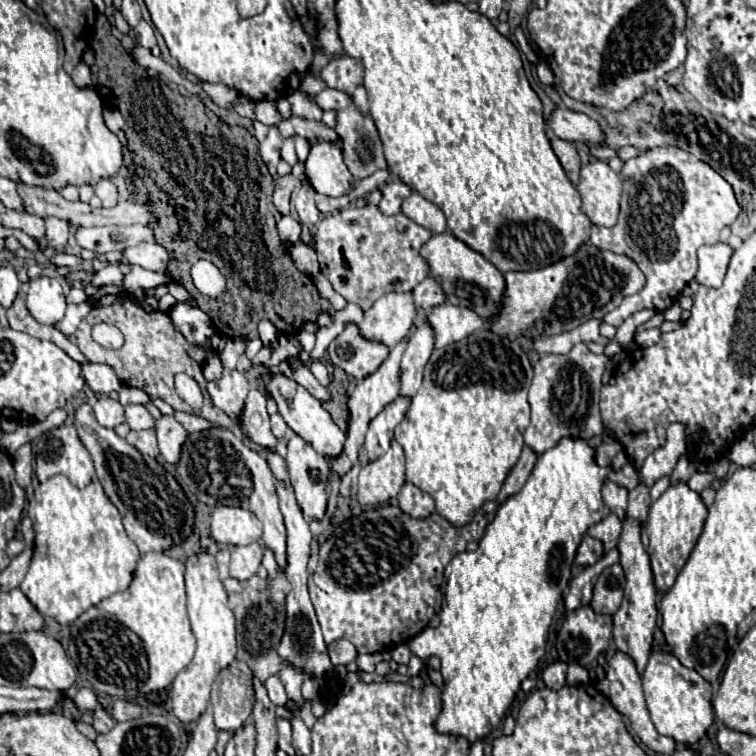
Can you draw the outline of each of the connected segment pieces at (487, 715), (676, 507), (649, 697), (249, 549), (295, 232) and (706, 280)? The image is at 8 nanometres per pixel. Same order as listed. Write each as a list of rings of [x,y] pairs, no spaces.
[[[562,438],[558,446],[540,454],[524,488],[498,506],[498,512],[488,524],[476,552],[456,554],[446,566],[440,612],[440,624],[444,628],[424,628],[408,642],[412,654],[420,660],[438,656],[442,662],[440,672],[444,676],[444,692],[442,712],[436,720],[438,732],[460,734],[470,742],[490,734],[512,704],[522,678],[526,678],[544,656],[548,626],[556,614],[562,590],[570,582],[570,568],[576,558],[578,544],[590,526],[606,518],[606,504],[602,500],[604,480],[640,482],[636,474],[626,478],[622,470],[598,466],[594,452],[594,446],[584,438]]]
[[[678,482],[670,486],[656,502],[652,502],[650,514],[646,520],[646,534],[650,538],[648,556],[652,562],[654,584],[660,592],[666,592],[672,588],[678,572],[690,558],[690,552],[694,550],[698,536],[702,534],[706,516],[708,516],[708,508],[704,506],[702,496],[696,490],[692,490],[686,482]]]
[[[652,652],[648,666],[642,674],[642,684],[652,722],[662,736],[670,736],[678,744],[692,746],[712,726],[714,722],[714,710],[710,702],[712,686],[696,670],[684,668],[674,654]]]
[[[248,544],[248,546],[234,546],[232,548],[232,560],[230,560],[230,576],[244,582],[250,580],[262,562],[262,546],[260,544]]]
[[[282,216],[276,226],[278,226],[280,240],[282,240],[284,244],[298,244],[298,242],[300,242],[302,226],[300,226],[298,220],[294,220],[292,216]]]
[[[716,242],[712,246],[702,246],[698,250],[698,274],[696,274],[696,282],[710,286],[710,288],[720,288],[730,256],[732,256],[732,248],[728,244]]]

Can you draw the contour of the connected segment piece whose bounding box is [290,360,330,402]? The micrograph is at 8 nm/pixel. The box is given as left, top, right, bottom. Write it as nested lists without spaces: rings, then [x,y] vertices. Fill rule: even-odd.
[[[290,360],[290,366],[292,366],[292,370],[294,370],[294,380],[296,380],[300,386],[304,386],[316,400],[320,400],[320,402],[330,400],[330,392],[326,392],[326,388],[314,378],[314,374],[312,374],[306,366],[302,366],[302,364],[296,362],[296,360]]]

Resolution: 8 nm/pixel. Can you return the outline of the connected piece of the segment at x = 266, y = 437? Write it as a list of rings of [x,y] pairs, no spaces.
[[[250,390],[246,398],[246,408],[240,418],[240,428],[244,438],[254,440],[264,448],[274,448],[276,438],[270,432],[270,420],[266,412],[266,396],[260,390]]]

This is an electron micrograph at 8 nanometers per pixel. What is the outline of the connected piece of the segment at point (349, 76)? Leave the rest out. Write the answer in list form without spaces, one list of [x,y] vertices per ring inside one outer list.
[[[334,58],[320,74],[320,78],[326,80],[330,88],[346,92],[348,96],[352,96],[354,88],[362,84],[362,76],[364,70],[356,58]]]

